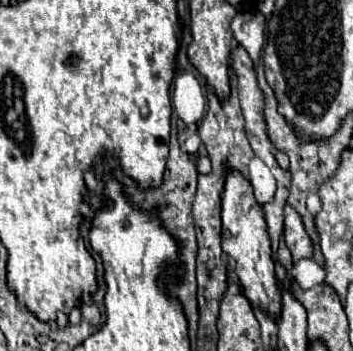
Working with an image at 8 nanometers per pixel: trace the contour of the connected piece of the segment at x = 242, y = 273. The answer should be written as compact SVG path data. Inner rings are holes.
M223 164L223 174L225 174L225 188L221 194L221 218L223 218L223 250L235 258L235 274L245 290L245 296L249 298L251 304L259 304L261 310L273 314L275 318L279 316L279 306L281 306L281 296L277 290L277 280L275 280L275 262L273 262L273 252L269 244L269 234L267 234L267 222L263 218L263 208L259 202L255 202L255 192L251 190L251 182L239 174L239 170Z

